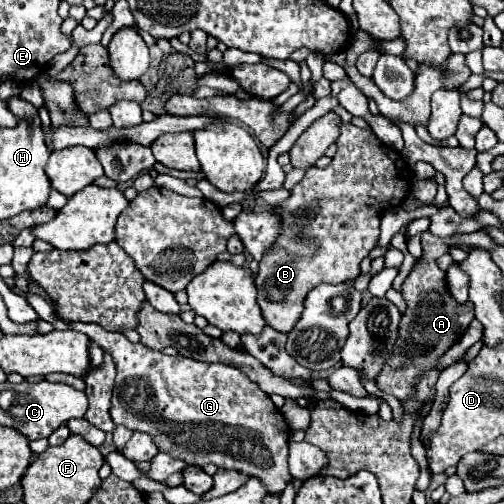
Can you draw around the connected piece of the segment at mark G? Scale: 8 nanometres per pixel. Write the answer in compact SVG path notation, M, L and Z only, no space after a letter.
M65 321L75 331L89 335L89 339L101 345L105 351L111 351L117 365L117 379L111 397L111 419L115 425L123 425L131 431L149 433L159 451L169 453L175 459L181 459L189 465L207 465L213 463L221 469L245 471L267 483L269 493L283 493L287 481L291 479L287 467L287 445L289 445L289 425L281 411L273 405L269 395L259 389L257 383L247 379L239 369L223 363L203 363L183 355L169 357L161 351L143 347L143 343L131 343L121 333L107 331L97 323Z

